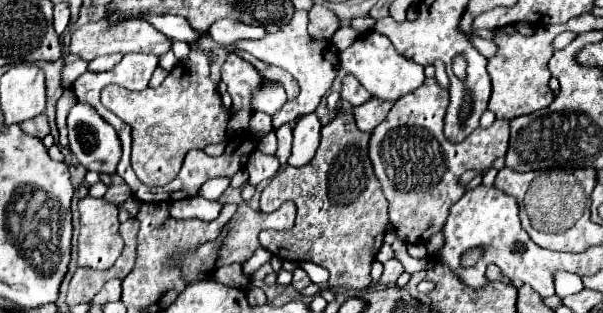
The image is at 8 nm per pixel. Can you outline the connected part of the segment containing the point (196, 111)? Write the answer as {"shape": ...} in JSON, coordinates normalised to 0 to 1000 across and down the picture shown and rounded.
{"shape":[[[325,157],[302,198],[305,220],[287,220],[274,272],[240,291],[214,291],[179,272],[167,291],[167,326],[217,406],[217,534],[240,591],[277,591],[294,565],[313,476],[337,476],[350,457],[373,457],[380,361],[373,355],[360,278],[350,259],[347,188]]]}

